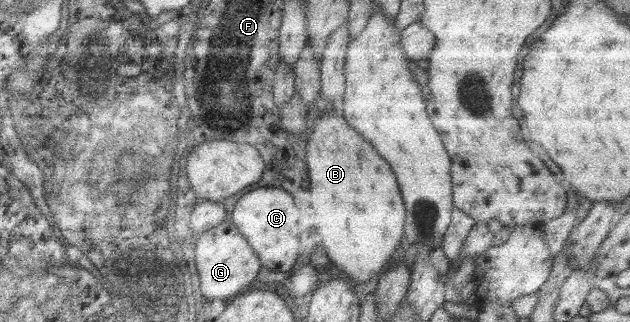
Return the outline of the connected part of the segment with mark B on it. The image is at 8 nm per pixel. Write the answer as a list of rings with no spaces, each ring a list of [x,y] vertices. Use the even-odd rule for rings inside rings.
[[[319,112],[318,119],[313,121],[311,130],[307,134],[307,145],[305,145],[305,163],[309,171],[309,193],[313,195],[313,203],[317,209],[325,209],[333,221],[319,221],[319,235],[321,235],[321,247],[325,249],[325,255],[329,261],[347,275],[351,289],[355,290],[357,285],[373,277],[375,273],[383,271],[387,267],[391,255],[399,243],[404,239],[403,219],[405,209],[397,191],[397,183],[389,165],[373,151],[373,147],[363,141],[342,117],[335,112]]]

